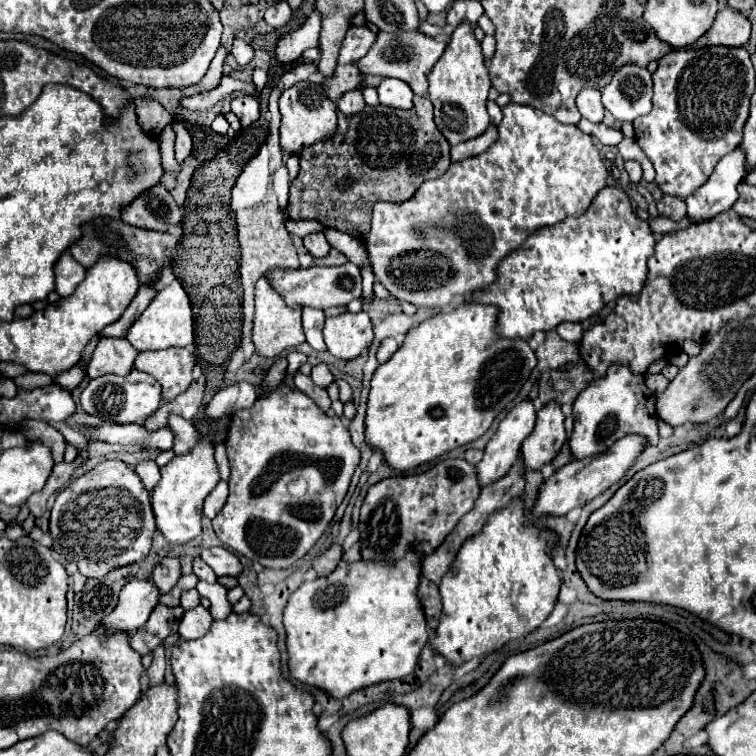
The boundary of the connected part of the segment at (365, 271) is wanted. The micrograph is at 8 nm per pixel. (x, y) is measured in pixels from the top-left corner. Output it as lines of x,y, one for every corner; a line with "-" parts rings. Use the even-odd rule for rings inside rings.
360,266
360,274
362,274
362,288
364,288
364,298
368,300
372,296
372,284
374,284
374,272
372,266

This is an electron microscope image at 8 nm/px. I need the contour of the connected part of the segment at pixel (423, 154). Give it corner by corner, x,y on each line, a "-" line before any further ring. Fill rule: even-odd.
414,96
414,108
408,112
388,106
366,106
364,112
356,116
338,114
338,118
342,118
344,122
340,124
342,128
338,126
334,138
316,142
302,152
300,174
290,184
288,214
294,220
318,220
326,228
334,228
358,240
364,240
370,228
372,204
380,200
400,204
404,200
410,200
422,182
442,176
450,166
450,144
436,128
432,118
432,104
424,96

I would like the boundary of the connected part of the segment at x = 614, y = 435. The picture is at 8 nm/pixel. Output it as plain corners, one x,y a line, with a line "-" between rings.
612,364
604,376
594,378
584,392
576,398
572,416
574,432
570,436
572,456
582,460
608,450
616,440
626,434
642,434
650,446
658,444
658,416
656,416
656,394
646,386
644,374
634,374
624,364

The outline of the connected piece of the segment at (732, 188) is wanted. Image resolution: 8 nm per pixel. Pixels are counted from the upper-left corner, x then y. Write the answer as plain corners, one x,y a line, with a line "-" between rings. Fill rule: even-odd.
738,146
734,152
718,162
708,182
698,188
692,198
686,198
688,216
692,216
694,220
710,220
716,214
728,210
738,200
736,186
744,180
746,172
748,170
744,168
744,152
740,152

